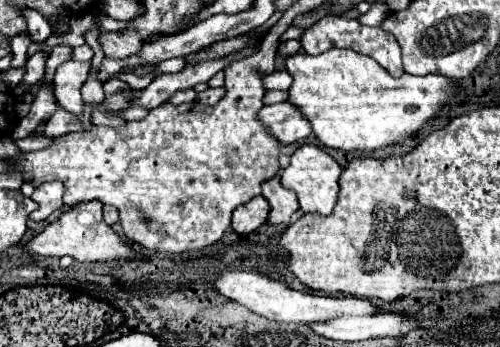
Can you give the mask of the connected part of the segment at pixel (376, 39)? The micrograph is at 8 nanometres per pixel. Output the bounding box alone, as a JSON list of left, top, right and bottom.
[301,17,403,77]

